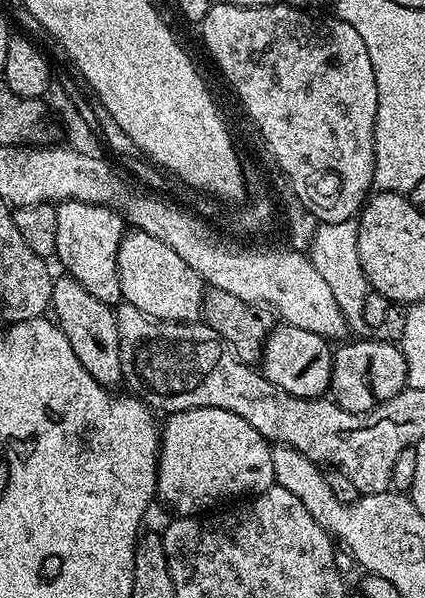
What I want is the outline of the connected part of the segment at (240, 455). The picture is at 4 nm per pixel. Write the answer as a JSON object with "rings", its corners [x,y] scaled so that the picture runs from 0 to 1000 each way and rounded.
{"rings":[[[440,682],[435,689],[402,691],[388,702],[395,704],[381,709],[372,729],[367,829],[391,848],[407,849],[416,865],[459,863],[496,851],[489,848],[506,836],[527,836],[534,829],[574,833],[586,826],[624,823],[649,809],[633,737],[607,719],[598,719],[598,712],[560,699],[560,692],[520,682]]]}

